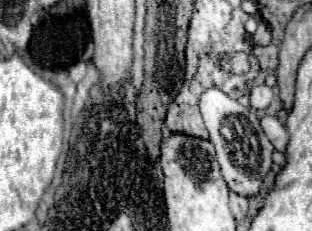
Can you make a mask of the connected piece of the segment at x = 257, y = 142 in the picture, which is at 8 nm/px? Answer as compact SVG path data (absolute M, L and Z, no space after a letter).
M208 89L200 99L200 111L204 117L204 123L210 131L210 141L216 147L218 163L222 169L222 177L230 191L236 195L242 195L246 199L260 195L264 179L268 179L272 171L272 153L274 145L268 141L260 127L260 119L254 111L240 105L240 101L230 99L218 89Z

